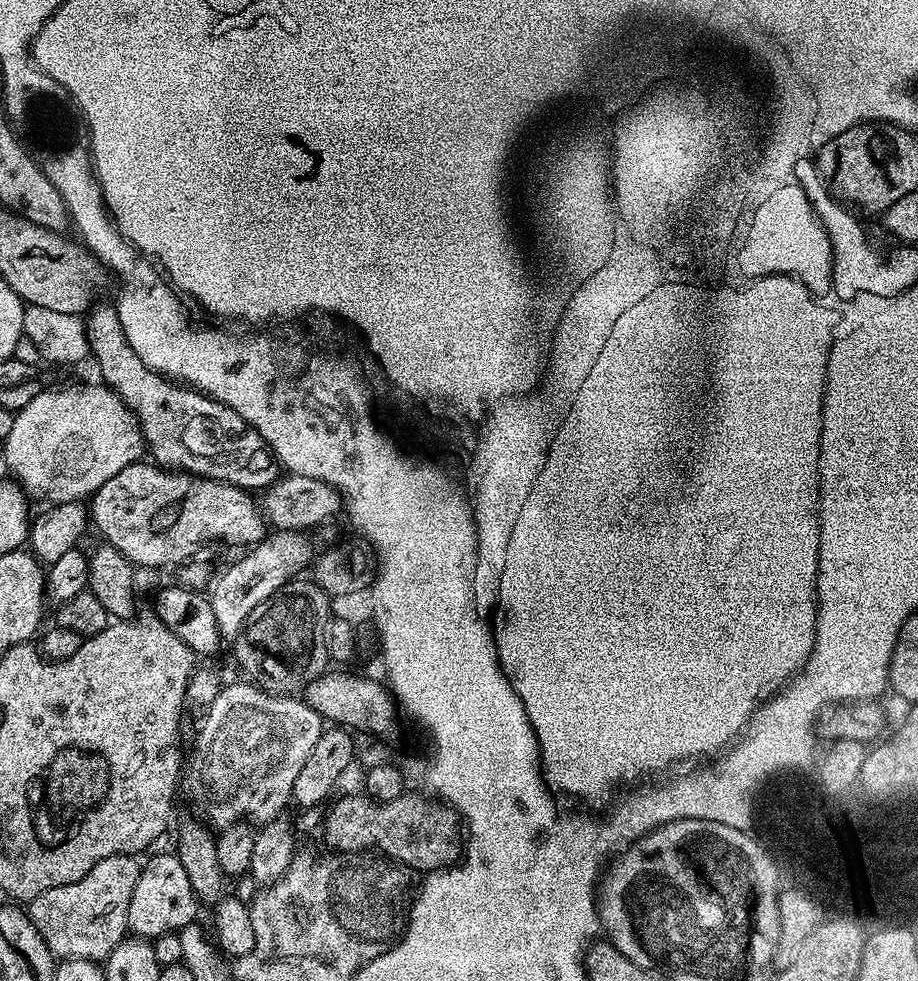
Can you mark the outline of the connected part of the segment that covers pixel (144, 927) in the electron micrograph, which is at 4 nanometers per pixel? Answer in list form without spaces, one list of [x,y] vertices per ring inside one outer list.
[[[174,854],[156,856],[140,870],[140,877],[134,886],[128,911],[128,927],[137,937],[157,938],[168,933],[179,933],[180,929],[197,919],[198,901],[196,892],[186,878],[182,862]]]

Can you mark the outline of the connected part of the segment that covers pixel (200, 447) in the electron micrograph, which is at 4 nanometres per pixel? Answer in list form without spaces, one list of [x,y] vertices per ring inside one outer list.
[[[95,305],[85,319],[85,328],[89,353],[98,364],[101,381],[111,388],[133,413],[144,438],[145,447],[159,467],[187,472],[188,475],[206,480],[216,480],[221,484],[243,488],[247,492],[260,492],[277,482],[280,478],[280,467],[263,438],[250,428],[236,411],[230,410],[224,403],[219,403],[195,389],[172,383],[160,373],[148,368],[130,348],[113,305]]]

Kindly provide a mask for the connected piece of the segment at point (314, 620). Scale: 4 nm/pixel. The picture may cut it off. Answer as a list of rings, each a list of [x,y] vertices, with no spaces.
[[[304,579],[284,584],[262,606],[250,610],[250,618],[234,641],[239,675],[257,678],[261,684],[276,686],[276,690],[297,688],[303,693],[308,684],[329,671],[324,632],[330,619],[330,597],[311,579]]]

